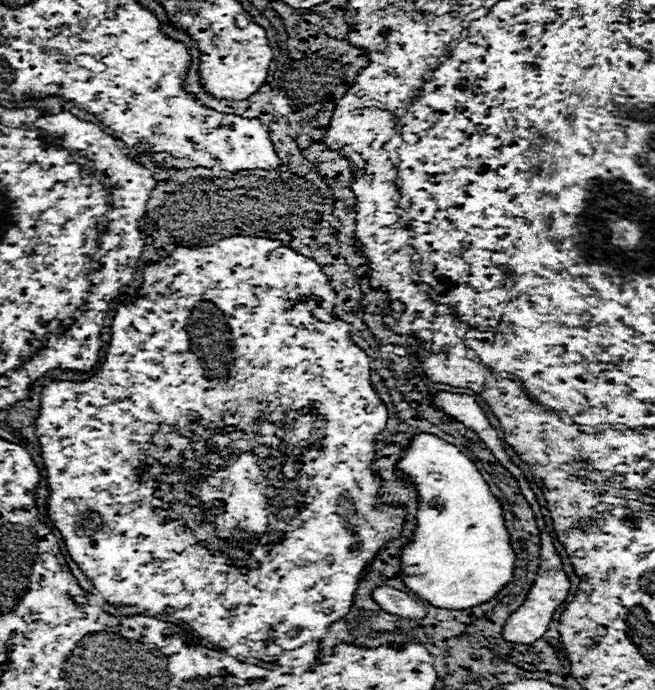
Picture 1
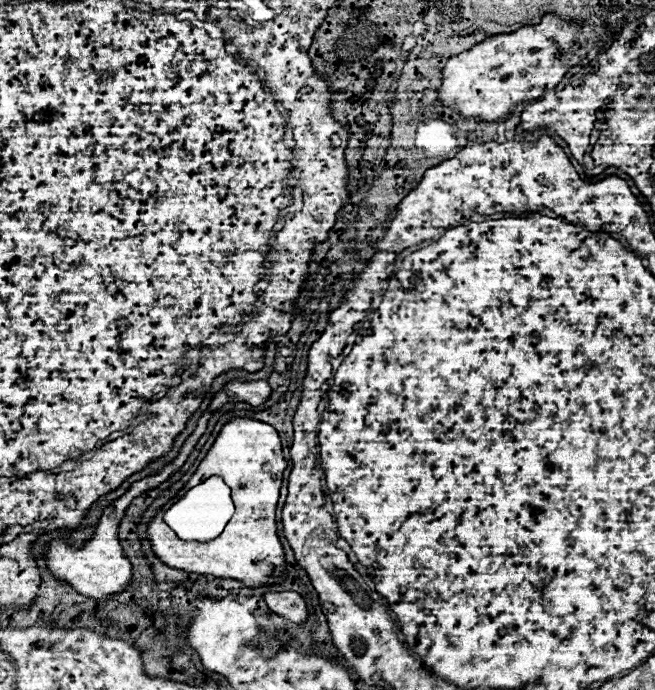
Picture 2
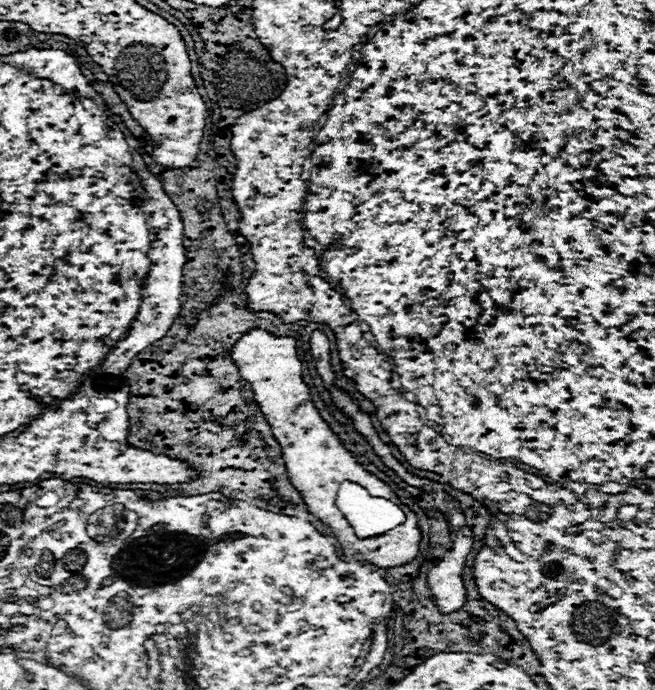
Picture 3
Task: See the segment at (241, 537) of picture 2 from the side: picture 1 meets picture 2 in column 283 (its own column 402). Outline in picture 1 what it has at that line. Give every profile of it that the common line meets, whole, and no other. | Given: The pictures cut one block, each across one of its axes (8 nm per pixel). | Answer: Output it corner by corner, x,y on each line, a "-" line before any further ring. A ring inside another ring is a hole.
416,434
410,438
402,458
396,464
396,470
414,484
418,494
418,510
414,516
416,528
410,536
410,542
400,552
400,568
406,574
402,576
402,582
436,608
464,610
492,600
502,590
502,586
512,580
516,556
504,526
502,506
488,490
488,484
484,482
474,462
454,444
448,444
434,434

